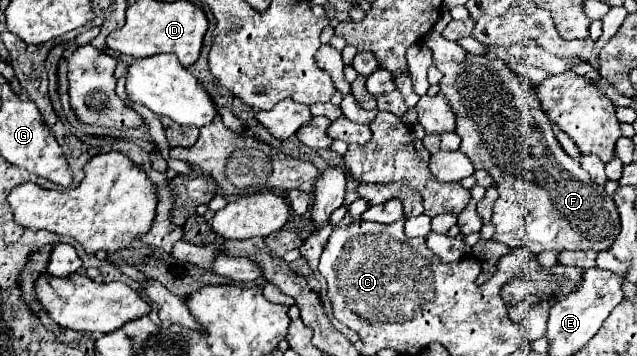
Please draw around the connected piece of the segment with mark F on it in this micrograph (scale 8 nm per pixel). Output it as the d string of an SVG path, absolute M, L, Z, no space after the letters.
M434 30L424 36L424 44L432 50L434 64L444 74L440 80L440 92L448 98L454 110L456 134L462 138L460 150L472 160L474 168L486 170L496 182L500 198L494 202L492 212L492 224L496 226L494 240L510 248L524 246L532 254L540 254L544 250L608 250L620 232L620 218L614 200L604 192L602 186L598 190L598 186L590 182L590 176L580 168L580 164L562 150L552 132L552 124L542 112L530 84L514 74L496 56L470 54Z

